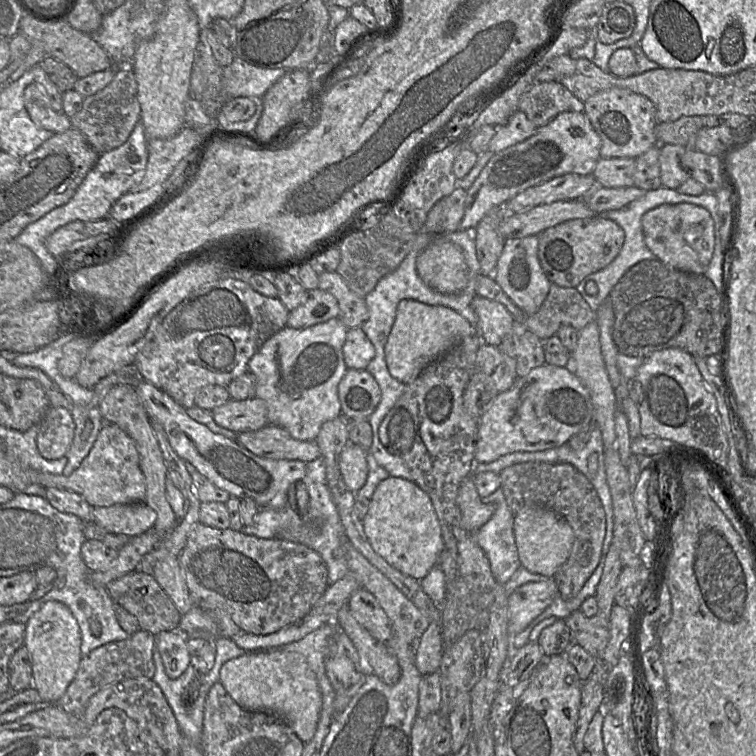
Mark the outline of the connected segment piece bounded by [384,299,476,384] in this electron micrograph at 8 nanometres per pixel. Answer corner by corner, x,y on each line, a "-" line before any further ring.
402,299
384,347
388,371
396,380
409,384
429,363
442,357
463,338
474,334
476,327
449,307

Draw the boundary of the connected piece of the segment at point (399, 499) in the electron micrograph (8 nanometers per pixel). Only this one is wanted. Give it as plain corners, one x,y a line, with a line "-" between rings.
389,476
378,484
362,525
373,550
392,567
417,580
425,577
438,563
445,548
429,495
415,482
403,478

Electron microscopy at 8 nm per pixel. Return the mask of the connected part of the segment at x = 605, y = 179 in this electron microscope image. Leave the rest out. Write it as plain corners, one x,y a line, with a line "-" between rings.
600,157
595,166
593,176
598,186
605,188
634,186
634,172
636,169
636,158

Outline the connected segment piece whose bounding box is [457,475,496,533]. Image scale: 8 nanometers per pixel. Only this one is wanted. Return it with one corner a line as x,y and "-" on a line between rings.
467,476
460,484
457,504
461,511
461,526
470,533
483,526
496,510
493,503
484,503
481,499
473,476

